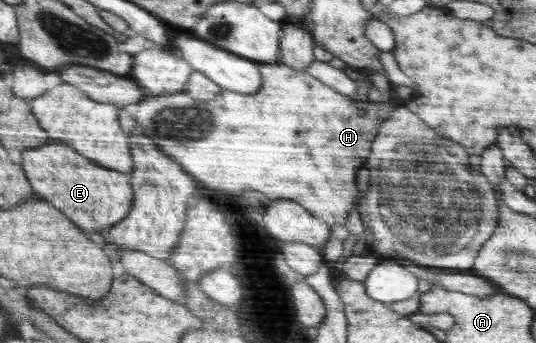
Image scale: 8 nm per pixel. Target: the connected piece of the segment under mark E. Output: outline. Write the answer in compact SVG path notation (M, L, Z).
M52 141L50 145L25 150L18 158L24 160L24 168L28 172L28 179L35 187L37 198L46 198L56 208L64 210L90 236L94 234L104 235L114 225L126 220L135 208L136 193L130 174L96 163L66 143Z

